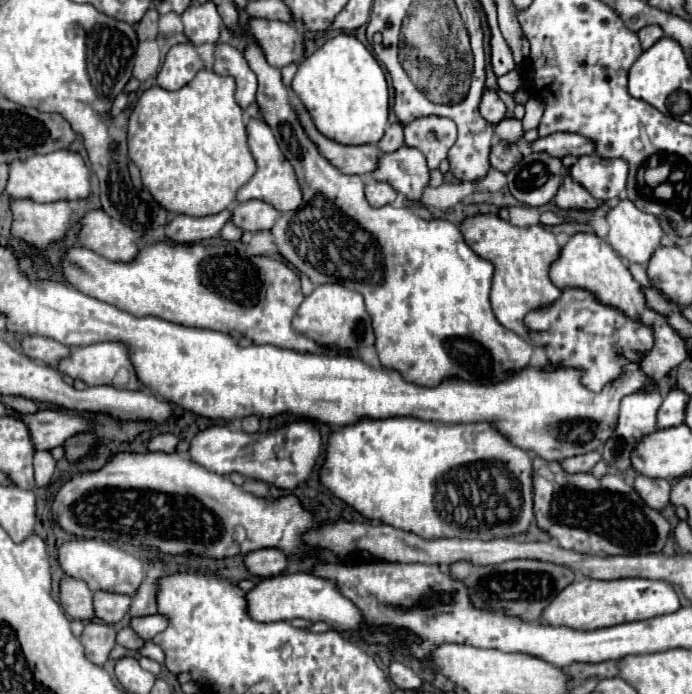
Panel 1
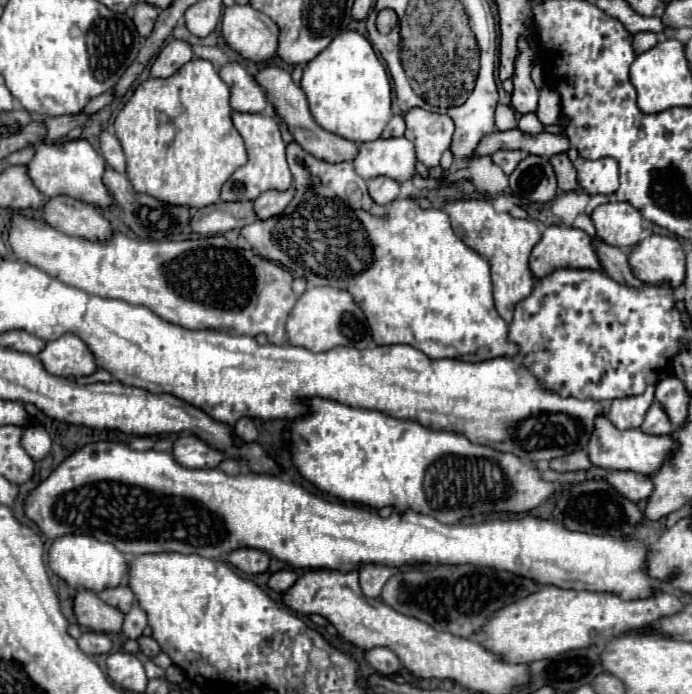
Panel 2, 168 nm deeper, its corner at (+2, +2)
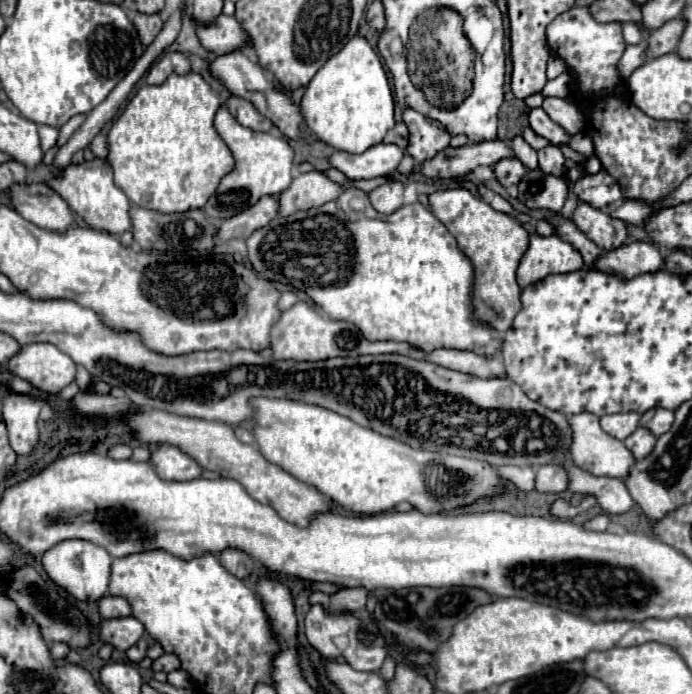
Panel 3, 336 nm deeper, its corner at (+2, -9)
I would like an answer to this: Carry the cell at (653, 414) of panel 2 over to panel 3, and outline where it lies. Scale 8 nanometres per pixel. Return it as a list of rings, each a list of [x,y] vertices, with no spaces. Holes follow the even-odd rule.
[[[638,426],[634,434],[630,434],[626,440],[624,440],[626,448],[632,450],[632,454],[636,456],[636,460],[642,460],[646,458],[652,450],[654,450],[654,444],[656,444],[656,436],[648,430],[648,428],[642,428]]]

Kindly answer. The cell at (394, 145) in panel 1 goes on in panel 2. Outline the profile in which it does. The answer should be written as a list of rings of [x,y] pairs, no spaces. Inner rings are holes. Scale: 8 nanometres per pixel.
[[[394,115],[394,117],[388,121],[388,125],[386,125],[382,137],[402,137],[404,131],[406,131],[404,115]]]

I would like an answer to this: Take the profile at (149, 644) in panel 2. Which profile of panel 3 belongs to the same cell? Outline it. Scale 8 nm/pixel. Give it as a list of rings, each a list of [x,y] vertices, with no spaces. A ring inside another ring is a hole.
[[[162,654],[162,656],[156,658],[154,664],[152,664],[152,670],[154,670],[154,672],[158,672],[158,670],[172,672],[172,670],[176,670],[176,668],[180,668],[180,662],[178,662],[178,658],[176,658],[174,654]]]

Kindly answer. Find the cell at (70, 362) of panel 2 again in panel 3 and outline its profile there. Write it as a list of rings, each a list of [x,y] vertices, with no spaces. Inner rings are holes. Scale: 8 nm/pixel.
[[[28,344],[6,364],[16,376],[30,380],[36,388],[58,394],[76,380],[76,364],[54,344]]]

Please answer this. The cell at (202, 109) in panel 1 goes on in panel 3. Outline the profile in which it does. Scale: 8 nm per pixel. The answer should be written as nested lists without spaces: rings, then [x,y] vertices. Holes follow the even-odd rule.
[[[188,72],[184,76],[170,74],[164,84],[142,86],[136,92],[108,132],[108,162],[114,170],[114,182],[132,204],[166,214],[204,208],[206,200],[214,196],[220,180],[230,174],[236,164],[230,148],[214,128],[214,116],[220,106],[220,98],[198,72]]]

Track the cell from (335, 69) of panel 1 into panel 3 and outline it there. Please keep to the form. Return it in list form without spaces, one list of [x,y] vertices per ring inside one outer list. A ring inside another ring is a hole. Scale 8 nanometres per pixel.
[[[354,36],[338,54],[334,54],[310,80],[306,86],[306,92],[302,96],[302,114],[308,130],[318,136],[324,144],[344,150],[344,152],[366,152],[366,148],[372,148],[374,144],[380,144],[390,128],[394,128],[394,98],[392,90],[386,78],[386,72],[380,64],[378,54],[372,50],[372,46],[366,42],[366,38]]]

